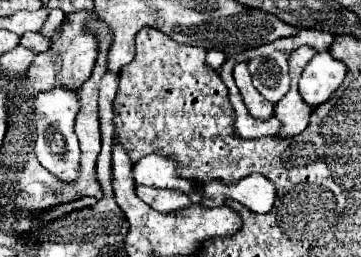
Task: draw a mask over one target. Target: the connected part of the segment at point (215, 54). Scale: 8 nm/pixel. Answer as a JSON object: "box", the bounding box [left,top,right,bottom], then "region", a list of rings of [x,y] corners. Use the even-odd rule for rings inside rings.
{"box":[206,50,226,70],"region":[[[210,50],[210,52],[206,54],[206,64],[208,64],[212,70],[220,70],[220,66],[224,64],[224,60],[226,60],[226,54],[222,54],[220,50]]]}

